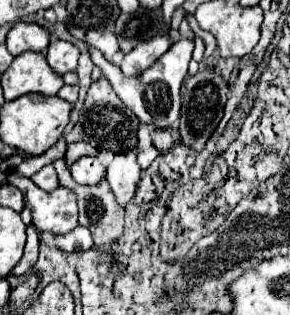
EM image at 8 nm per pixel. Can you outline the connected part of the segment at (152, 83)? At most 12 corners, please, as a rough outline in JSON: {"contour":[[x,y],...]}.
{"contour":[[181,38],[151,70],[125,78],[88,46],[115,94],[143,122],[171,128],[193,42]]}

